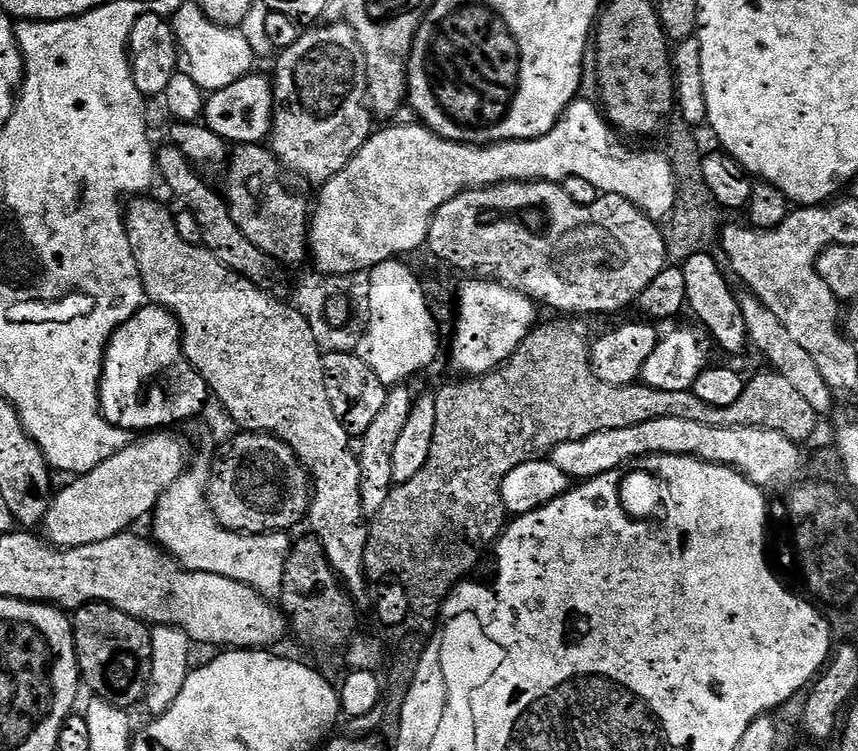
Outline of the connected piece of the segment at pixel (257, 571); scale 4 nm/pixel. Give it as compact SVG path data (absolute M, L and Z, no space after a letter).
M185 474L156 504L156 536L161 548L179 560L181 568L190 572L209 572L222 578L251 584L257 592L279 593L284 587L284 569L290 553L290 540L284 532L245 534L232 532L216 520L208 505L203 479Z

